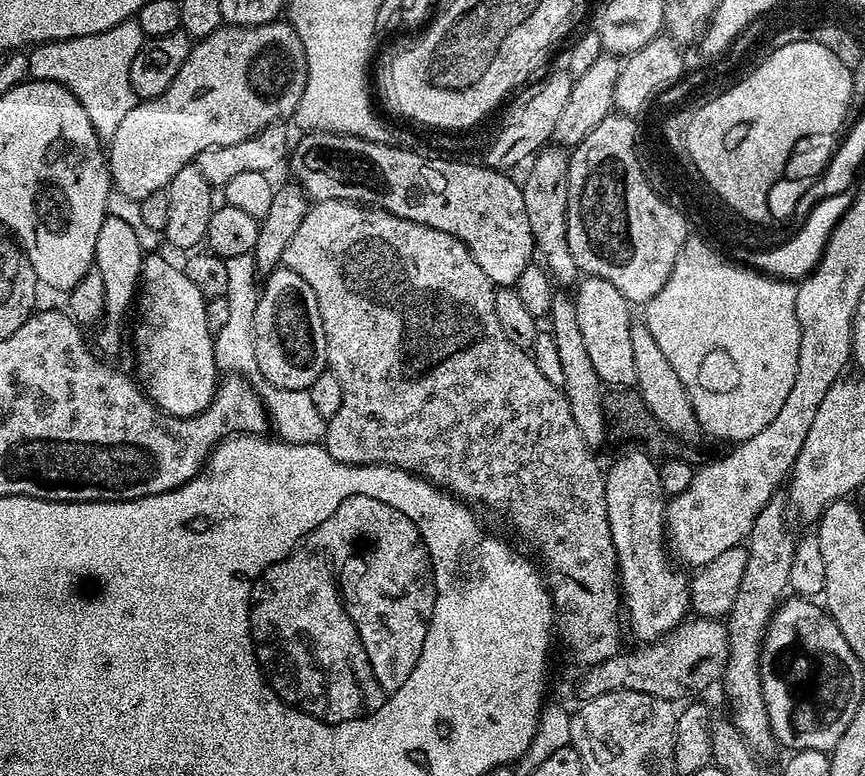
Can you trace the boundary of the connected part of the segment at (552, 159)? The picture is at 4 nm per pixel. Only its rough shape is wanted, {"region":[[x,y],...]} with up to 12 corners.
{"region":[[537,152],[522,180],[535,255],[560,286],[580,267],[566,238],[568,158]]}

